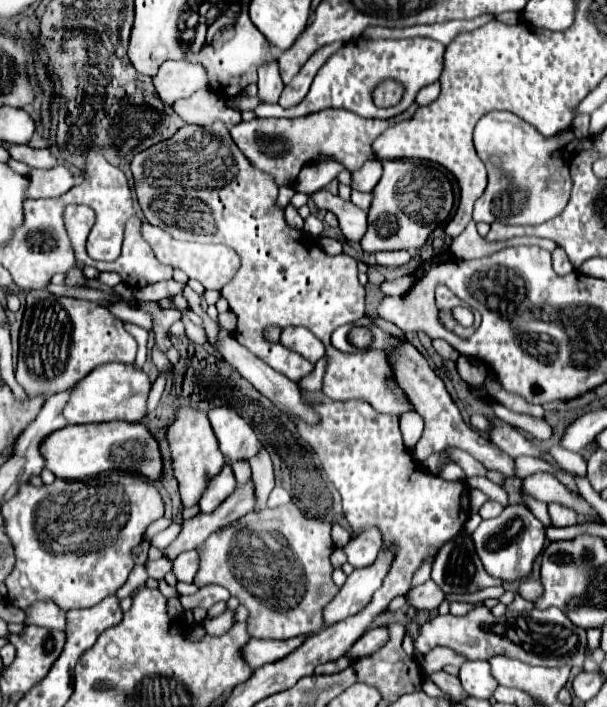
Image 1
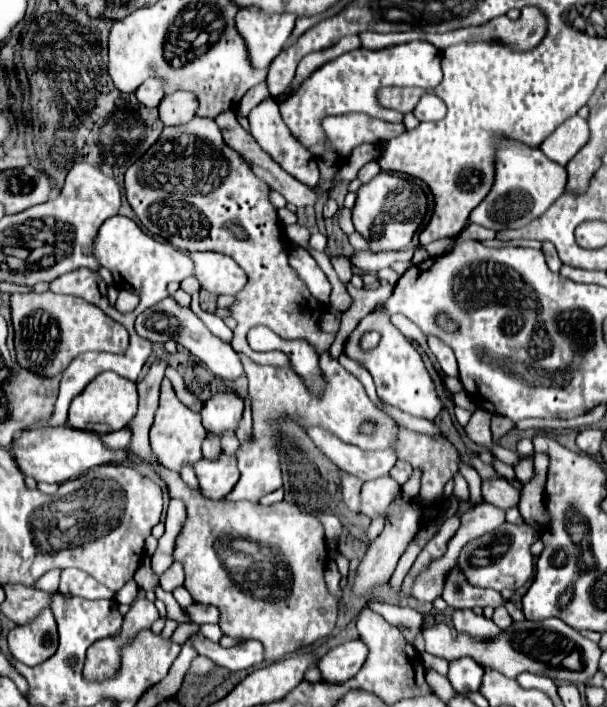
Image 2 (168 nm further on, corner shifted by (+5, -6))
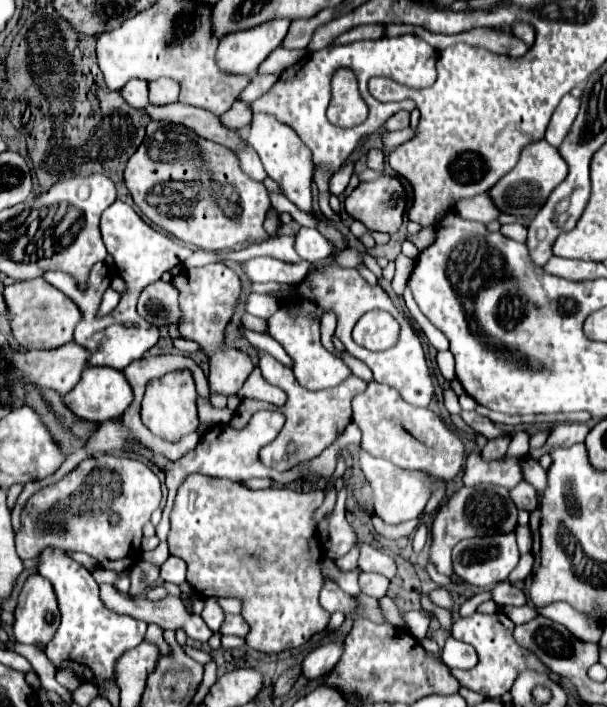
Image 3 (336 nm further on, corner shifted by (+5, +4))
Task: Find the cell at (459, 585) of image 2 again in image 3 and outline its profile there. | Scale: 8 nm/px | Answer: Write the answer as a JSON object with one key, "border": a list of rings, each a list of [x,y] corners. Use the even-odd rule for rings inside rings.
{"border":[[[498,582],[492,586],[492,600],[498,606],[524,606],[526,604],[526,596],[520,588],[512,586],[510,582]]]}

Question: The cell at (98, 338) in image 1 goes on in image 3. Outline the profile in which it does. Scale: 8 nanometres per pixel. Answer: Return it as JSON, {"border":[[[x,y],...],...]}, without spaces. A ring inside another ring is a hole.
{"border":[[[34,278],[6,286],[4,300],[10,312],[12,336],[26,350],[54,350],[58,346],[72,342],[74,328],[82,320],[80,308],[70,298],[66,298],[66,294],[50,286],[44,278]]]}

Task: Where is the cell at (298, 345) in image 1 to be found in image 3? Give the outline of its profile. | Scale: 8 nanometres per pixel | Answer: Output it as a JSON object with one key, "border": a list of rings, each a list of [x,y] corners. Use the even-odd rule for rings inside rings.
{"border":[[[258,350],[258,368],[262,370],[262,376],[272,384],[282,388],[288,394],[288,402],[284,406],[274,406],[268,402],[260,402],[260,400],[242,400],[230,426],[232,428],[244,428],[248,424],[248,420],[252,418],[252,414],[256,414],[258,410],[266,410],[266,408],[274,408],[280,410],[286,416],[286,424],[280,430],[278,438],[274,442],[270,442],[268,446],[264,446],[260,450],[260,462],[268,468],[274,468],[278,472],[286,472],[290,468],[294,468],[296,464],[316,458],[320,456],[320,452],[324,448],[328,448],[340,434],[344,434],[346,426],[352,422],[352,408],[350,402],[356,394],[362,394],[366,390],[366,382],[356,378],[356,376],[348,376],[344,382],[340,382],[338,386],[330,388],[330,390],[320,390],[320,392],[308,392],[306,388],[302,388],[296,378],[294,372],[284,366],[282,362],[278,362],[274,356],[270,356],[264,350]]]}

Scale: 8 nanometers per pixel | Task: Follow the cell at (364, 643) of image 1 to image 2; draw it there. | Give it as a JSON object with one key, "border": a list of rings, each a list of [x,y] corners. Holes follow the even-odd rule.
{"border":[[[360,640],[344,642],[344,644],[332,648],[318,660],[318,670],[320,670],[322,682],[342,684],[342,682],[350,680],[362,668],[366,654],[368,654],[368,650]]]}

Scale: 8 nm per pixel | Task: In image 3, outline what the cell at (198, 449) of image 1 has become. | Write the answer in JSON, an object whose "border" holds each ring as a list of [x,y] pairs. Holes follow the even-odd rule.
{"border":[[[178,370],[164,374],[162,378],[150,380],[146,386],[146,394],[142,400],[142,424],[158,438],[168,442],[178,442],[184,434],[190,434],[198,428],[198,414],[196,414],[196,394],[194,394],[194,380],[188,370]]]}

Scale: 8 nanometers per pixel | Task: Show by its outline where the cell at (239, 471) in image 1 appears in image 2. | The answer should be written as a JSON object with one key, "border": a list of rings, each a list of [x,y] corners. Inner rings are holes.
{"border":[[[226,432],[226,436],[220,436],[222,440],[222,452],[228,452],[228,454],[236,454],[238,450],[238,438],[236,438],[236,432]]]}

